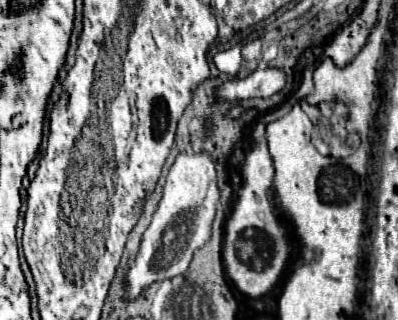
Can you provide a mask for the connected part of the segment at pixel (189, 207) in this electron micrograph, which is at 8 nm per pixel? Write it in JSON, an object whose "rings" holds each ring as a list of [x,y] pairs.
{"rings":[[[179,154],[169,170],[163,198],[141,238],[139,252],[127,270],[123,300],[137,300],[145,288],[157,280],[163,280],[163,276],[175,278],[187,272],[193,252],[209,240],[217,202],[219,190],[215,184],[215,164],[209,154]]]}

